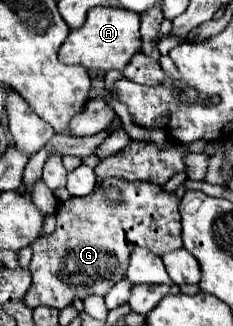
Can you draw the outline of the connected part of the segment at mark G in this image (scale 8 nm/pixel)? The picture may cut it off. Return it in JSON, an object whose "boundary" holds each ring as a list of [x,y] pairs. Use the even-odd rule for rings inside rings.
{"boundary":[[[105,178],[89,196],[73,196],[61,202],[57,208],[55,232],[37,238],[31,244],[33,258],[29,270],[33,274],[33,284],[25,296],[25,304],[29,308],[49,306],[61,310],[75,298],[83,300],[89,294],[105,296],[109,288],[123,280],[129,254],[135,246],[151,248],[159,256],[183,246],[179,200],[175,194],[149,182]],[[111,186],[125,190],[121,206],[109,206],[105,200],[105,188]]]}

